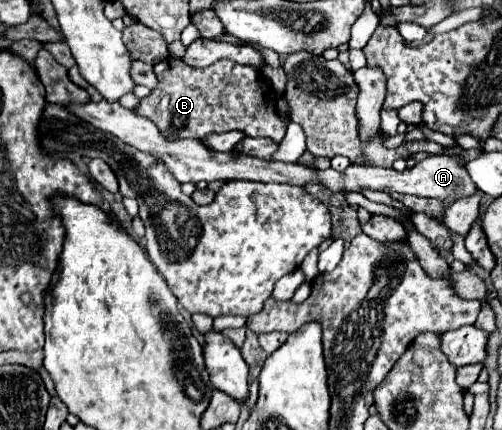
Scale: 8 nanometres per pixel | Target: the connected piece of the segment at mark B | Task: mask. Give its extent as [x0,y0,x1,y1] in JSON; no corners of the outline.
[136,57,286,143]

